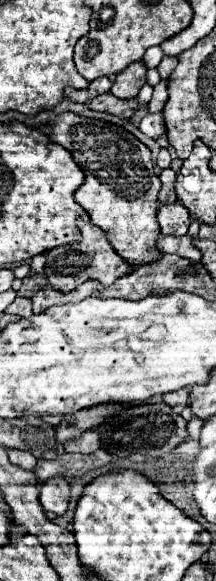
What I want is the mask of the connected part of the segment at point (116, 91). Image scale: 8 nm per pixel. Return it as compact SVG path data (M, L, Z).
M143 62L131 64L129 68L125 68L123 72L119 72L113 78L111 94L117 96L117 98L123 98L123 100L135 98L139 94L139 90L143 88L143 84L145 84L145 72L147 72L147 68L145 68Z

